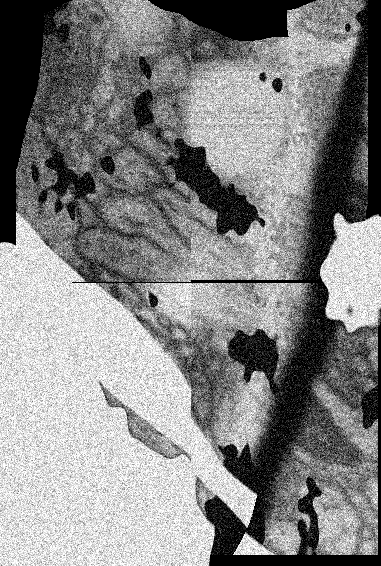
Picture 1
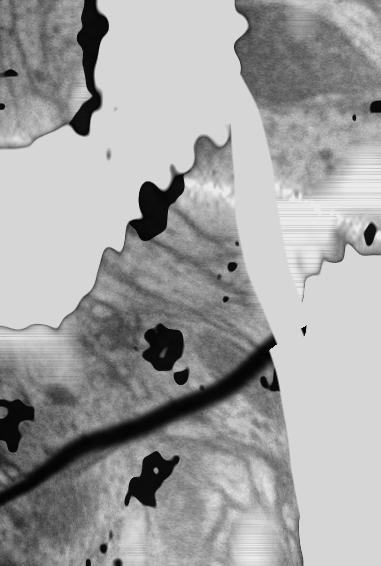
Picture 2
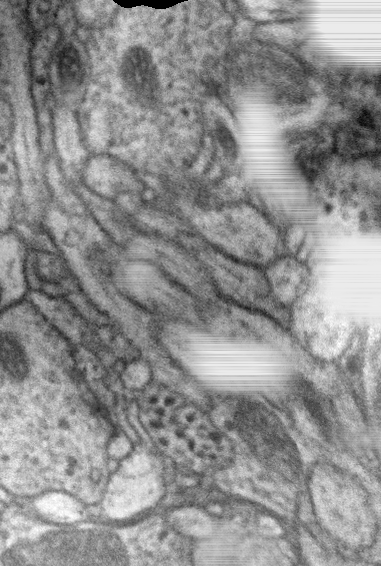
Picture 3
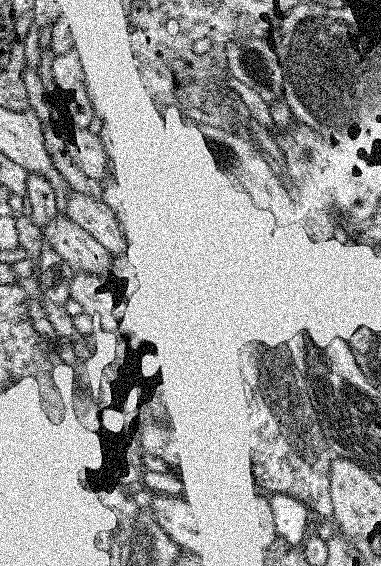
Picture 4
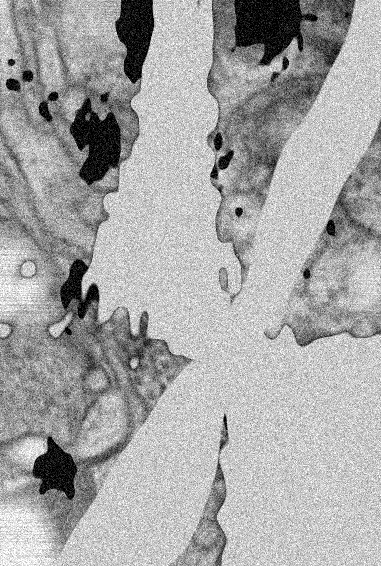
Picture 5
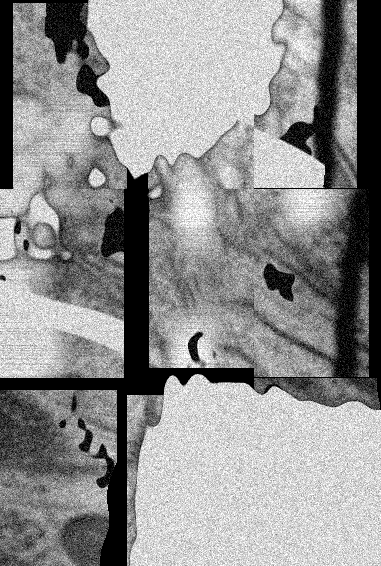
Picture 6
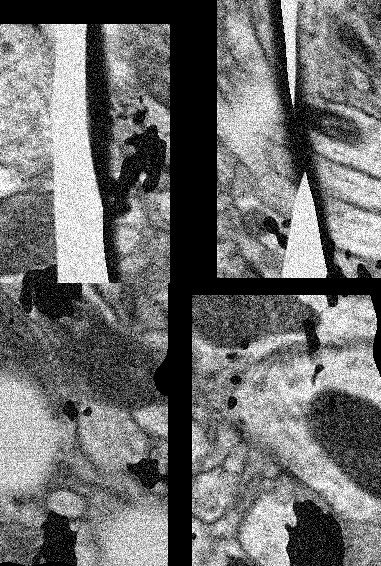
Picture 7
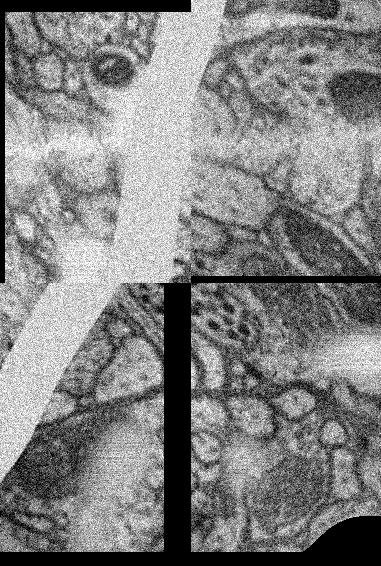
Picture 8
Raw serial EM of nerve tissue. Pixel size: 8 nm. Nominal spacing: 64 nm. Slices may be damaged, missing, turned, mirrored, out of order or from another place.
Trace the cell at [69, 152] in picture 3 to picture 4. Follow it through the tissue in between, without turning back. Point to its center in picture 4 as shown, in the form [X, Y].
[66, 71]

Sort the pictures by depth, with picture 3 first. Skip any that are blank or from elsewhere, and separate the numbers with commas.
3, 5, 8, 7, 4, 2, 6, 1

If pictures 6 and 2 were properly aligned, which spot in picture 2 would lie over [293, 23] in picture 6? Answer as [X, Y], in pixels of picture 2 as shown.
[154, 251]

